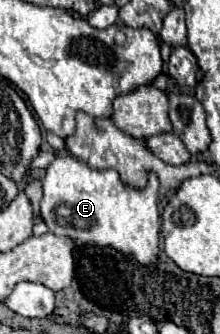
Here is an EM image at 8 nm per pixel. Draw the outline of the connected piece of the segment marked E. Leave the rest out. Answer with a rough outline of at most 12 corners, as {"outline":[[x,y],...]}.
{"outline":[[59,154],[43,178],[49,232],[153,266],[159,182],[145,190]]}

